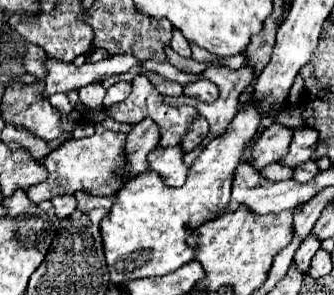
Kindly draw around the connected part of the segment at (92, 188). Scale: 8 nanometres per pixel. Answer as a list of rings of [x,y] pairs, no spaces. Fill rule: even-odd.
[[[113,131],[95,133],[85,139],[67,139],[63,145],[59,145],[55,151],[51,151],[43,159],[43,167],[49,171],[49,177],[43,183],[27,189],[27,197],[33,203],[41,203],[57,195],[67,195],[67,193],[77,193],[77,191],[87,191],[87,193],[95,193],[103,197],[115,197],[115,193],[127,181],[115,175],[115,171],[125,165],[123,147],[125,147],[125,135],[113,133]]]

